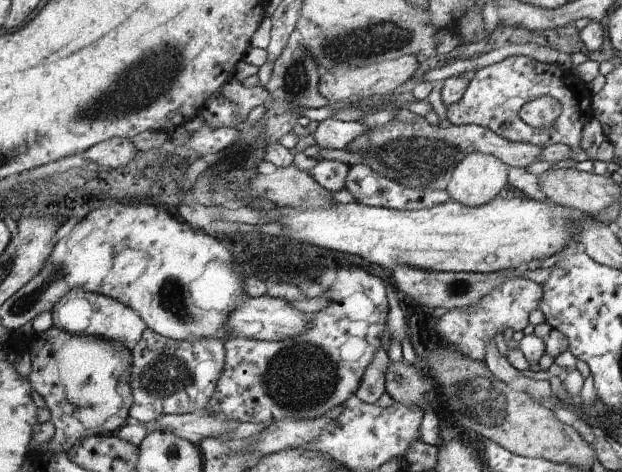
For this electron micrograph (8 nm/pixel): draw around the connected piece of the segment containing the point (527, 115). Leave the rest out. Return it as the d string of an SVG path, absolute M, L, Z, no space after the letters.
M545 96L529 102L520 113L521 119L528 125L539 129L551 129L561 117L561 102L554 97Z

